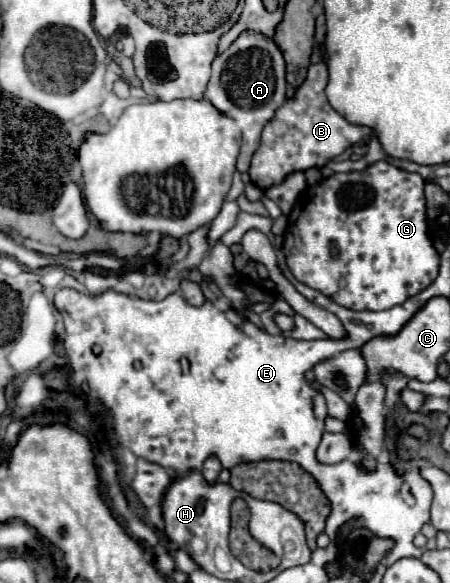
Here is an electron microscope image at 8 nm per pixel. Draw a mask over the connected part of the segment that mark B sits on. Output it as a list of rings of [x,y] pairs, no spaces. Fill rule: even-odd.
[[[323,62],[309,66],[309,74],[307,74],[305,82],[301,84],[301,88],[295,92],[295,96],[291,100],[287,100],[281,108],[277,108],[277,112],[275,112],[277,116],[265,126],[263,144],[253,154],[251,168],[249,168],[251,182],[257,188],[267,190],[269,186],[283,182],[291,172],[299,172],[299,170],[307,170],[307,168],[321,168],[331,158],[345,152],[345,148],[357,144],[365,136],[371,136],[369,128],[349,124],[343,116],[339,116],[331,108],[331,104],[327,102],[327,96],[323,92],[325,84],[327,84],[327,66]],[[287,114],[301,114],[301,116],[297,118],[297,122],[283,120],[283,116],[287,116]]]

